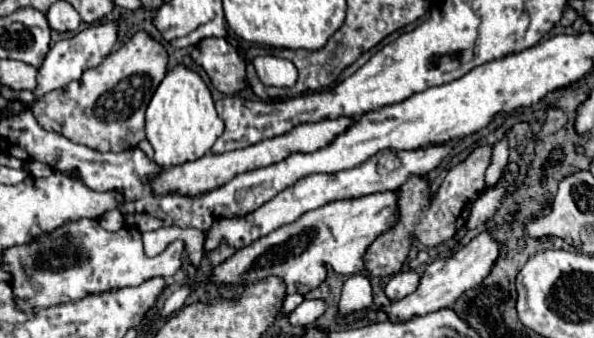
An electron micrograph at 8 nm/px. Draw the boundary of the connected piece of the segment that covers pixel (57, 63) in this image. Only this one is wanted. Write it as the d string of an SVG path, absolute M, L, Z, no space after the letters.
M100 23L100 25L90 25L88 29L76 33L72 39L64 39L50 47L42 67L38 69L38 87L34 91L36 97L44 97L52 89L66 87L72 79L80 79L86 69L98 67L110 53L112 45L116 43L116 23Z

